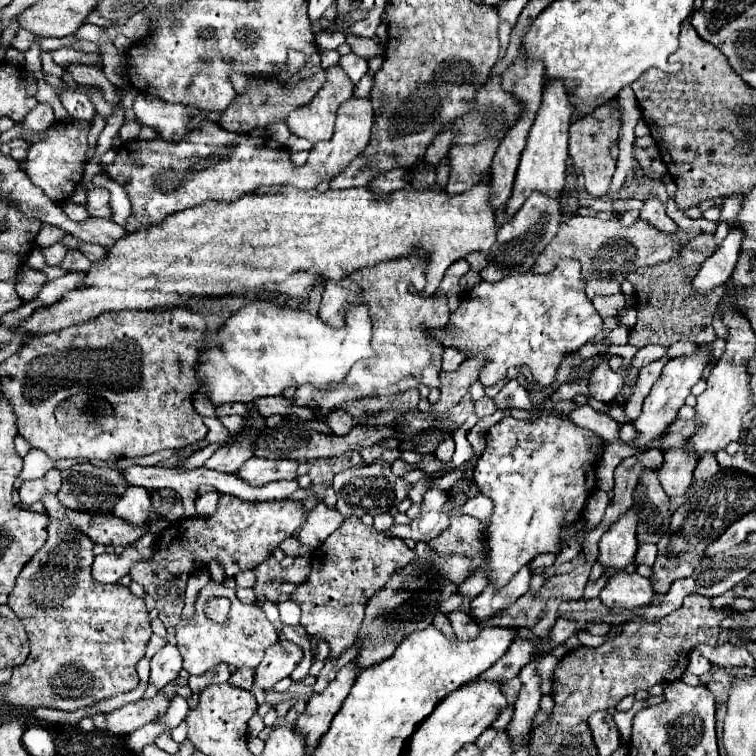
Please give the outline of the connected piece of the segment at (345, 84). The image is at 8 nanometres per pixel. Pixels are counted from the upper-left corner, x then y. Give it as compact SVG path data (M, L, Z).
M341 66L327 68L327 82L317 96L287 116L285 122L289 132L299 138L307 138L313 144L331 140L337 108L341 102L353 98L353 90L355 84L347 78Z

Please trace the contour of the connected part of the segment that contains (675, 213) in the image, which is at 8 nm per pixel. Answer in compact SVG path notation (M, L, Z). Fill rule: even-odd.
M669 198L666 203L666 213L677 224L679 229L693 234L705 232L714 234L717 230L715 222L708 221L705 218L696 220L688 218L683 211L677 208L673 198Z

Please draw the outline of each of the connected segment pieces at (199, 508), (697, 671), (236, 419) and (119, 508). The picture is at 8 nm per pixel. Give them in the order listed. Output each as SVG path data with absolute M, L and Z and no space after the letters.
M208 492L199 496L195 505L198 516L207 517L215 513L220 495L217 492Z
M693 650L693 652L689 654L689 662L687 662L687 670L689 670L689 672L693 672L695 676L701 676L701 674L705 674L709 668L711 668L709 660L705 660L705 656L701 656L697 650Z
M223 416L221 422L231 432L231 436L235 436L237 432L241 432L241 428L243 428L243 418L241 416Z
M129 486L125 490L125 494L117 500L113 514L117 518L133 524L133 526L145 524L153 516L149 492L145 488L139 488L139 486Z

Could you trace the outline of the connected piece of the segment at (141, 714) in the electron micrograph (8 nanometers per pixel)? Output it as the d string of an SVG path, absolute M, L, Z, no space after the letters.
M157 692L151 700L139 700L133 704L125 704L109 714L105 714L105 732L119 736L119 734L131 734L133 730L153 722L157 714L163 714L169 708L169 700L163 696L163 692Z

